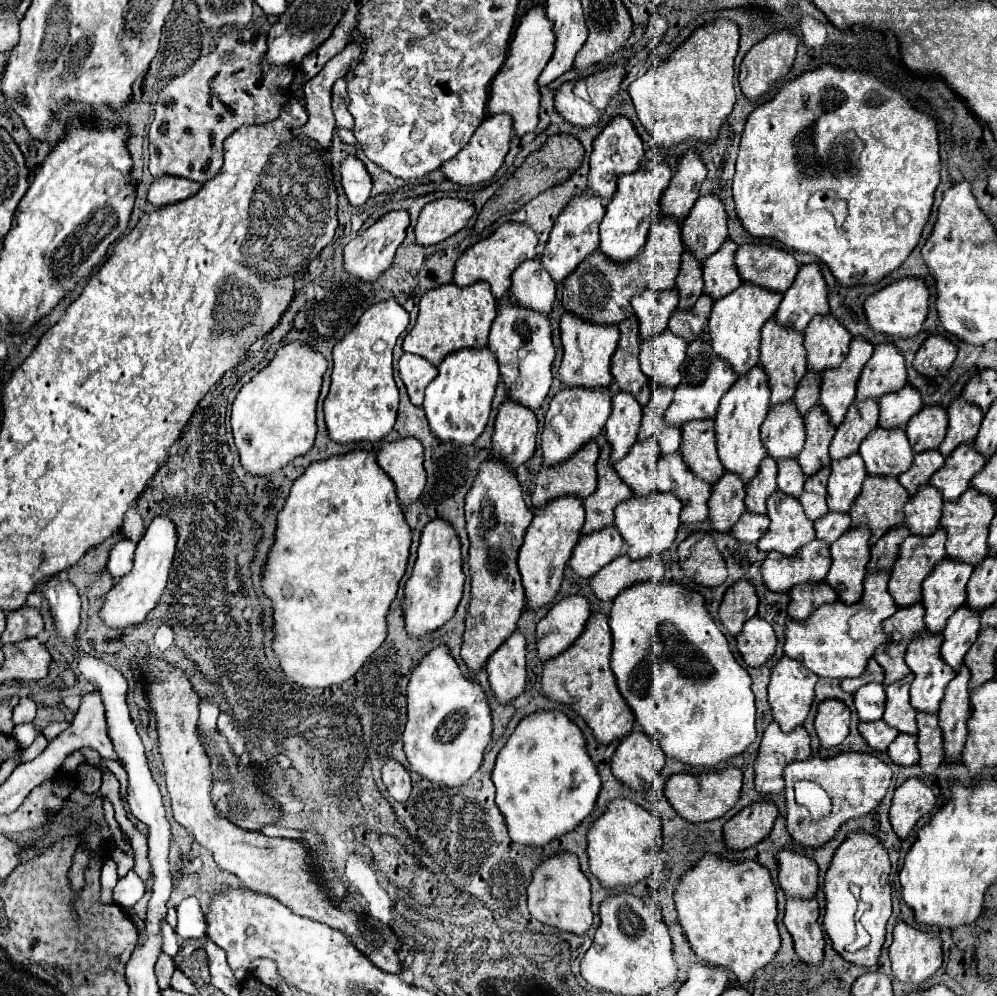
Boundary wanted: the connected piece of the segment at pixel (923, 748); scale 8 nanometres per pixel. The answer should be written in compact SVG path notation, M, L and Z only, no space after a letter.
M917 712L917 726L919 726L919 752L921 752L921 760L919 766L923 768L923 772L931 774L933 770L937 770L937 766L943 762L943 732L939 728L939 718L937 714L925 714L925 712Z

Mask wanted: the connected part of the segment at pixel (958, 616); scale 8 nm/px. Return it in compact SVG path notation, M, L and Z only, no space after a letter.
M963 604L959 610L955 610L953 616L949 616L947 626L943 630L945 642L941 646L941 656L953 670L961 668L963 656L977 640L979 628L979 612L971 612L967 604Z

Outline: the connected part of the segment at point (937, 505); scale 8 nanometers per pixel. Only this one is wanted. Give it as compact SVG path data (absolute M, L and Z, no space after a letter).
M931 484L921 486L905 504L905 524L915 536L929 536L939 528L943 496Z

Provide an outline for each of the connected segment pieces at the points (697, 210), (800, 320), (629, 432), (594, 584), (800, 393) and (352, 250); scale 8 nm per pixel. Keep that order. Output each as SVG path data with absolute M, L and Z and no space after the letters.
M701 194L681 222L681 236L685 246L705 260L727 240L727 212L717 194Z
M803 264L791 288L783 294L783 302L777 310L777 322L793 320L793 328L805 330L815 314L829 314L827 284L819 264Z
M615 392L613 408L605 422L605 436L611 444L611 462L619 462L629 448L637 442L639 424L641 424L641 406L639 402L627 392Z
M625 554L617 556L615 562L603 566L591 580L589 586L599 600L613 600L615 592L625 590L631 584L645 580L659 580L663 576L663 558L647 556L647 560L631 560Z
M807 370L807 374L799 382L797 392L793 396L793 400L795 400L797 408L801 410L801 414L809 412L809 408L819 402L819 386L821 386L821 374L817 374L813 370Z
M393 210L383 214L373 226L369 226L365 232L361 232L355 240L351 240L345 250L343 250L343 258L345 258L345 268L347 272L353 272L353 276L359 276L361 280L373 282L381 276L381 272L385 272L395 256L395 250L399 248L399 244L405 240L405 230L409 226L409 212L407 210Z

